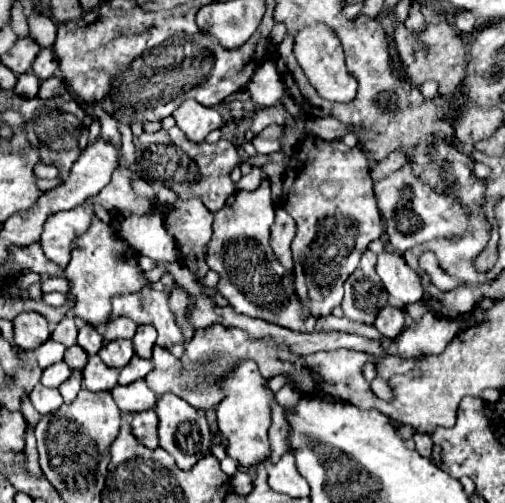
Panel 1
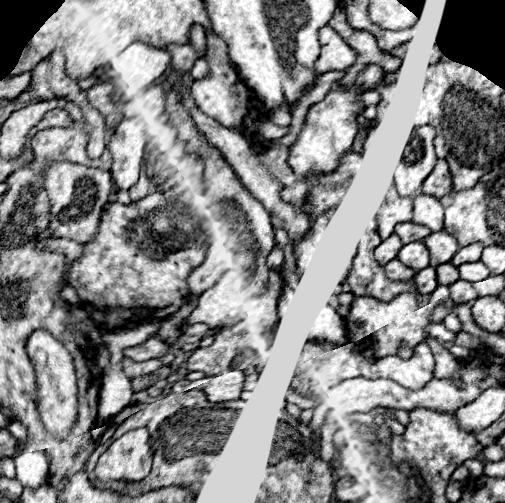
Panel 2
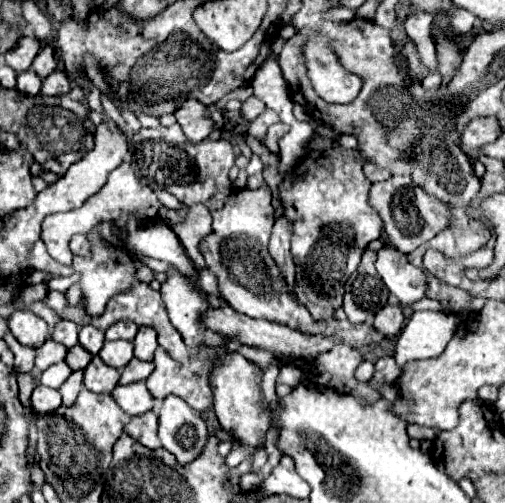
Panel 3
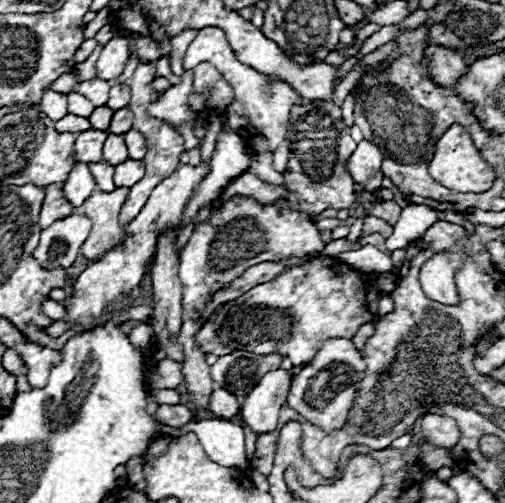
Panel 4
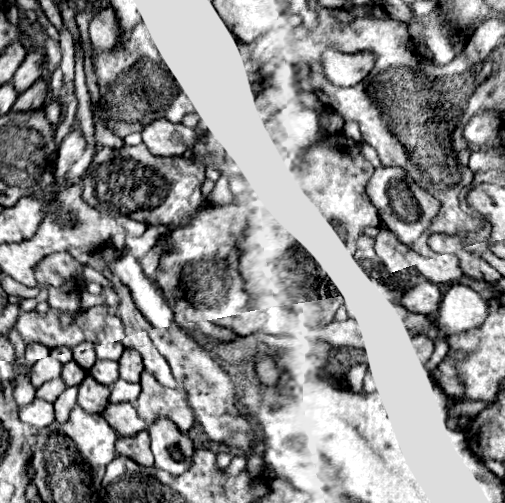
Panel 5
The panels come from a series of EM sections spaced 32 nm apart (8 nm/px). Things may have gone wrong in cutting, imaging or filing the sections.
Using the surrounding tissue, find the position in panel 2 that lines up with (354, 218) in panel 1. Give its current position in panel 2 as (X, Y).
(123, 235)

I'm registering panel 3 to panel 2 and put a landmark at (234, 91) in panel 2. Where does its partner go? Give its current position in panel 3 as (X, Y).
(331, 380)

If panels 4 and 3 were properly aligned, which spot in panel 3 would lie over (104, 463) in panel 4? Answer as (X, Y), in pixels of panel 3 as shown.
(403, 455)

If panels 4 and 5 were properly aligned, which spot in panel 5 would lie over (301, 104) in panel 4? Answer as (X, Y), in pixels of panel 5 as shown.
(83, 190)

